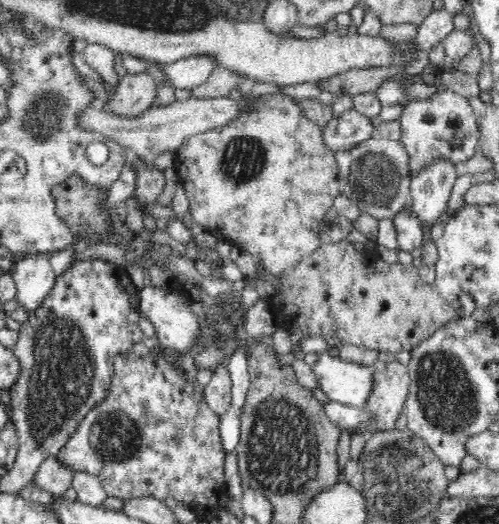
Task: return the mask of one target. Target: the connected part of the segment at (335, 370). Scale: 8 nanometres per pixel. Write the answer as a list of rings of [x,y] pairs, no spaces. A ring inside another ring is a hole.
[[[327,351],[304,354],[304,361],[311,367],[313,383],[319,385],[331,401],[347,406],[363,407],[365,400],[369,399],[369,394],[373,390],[372,367],[343,360],[339,356],[331,356]]]

